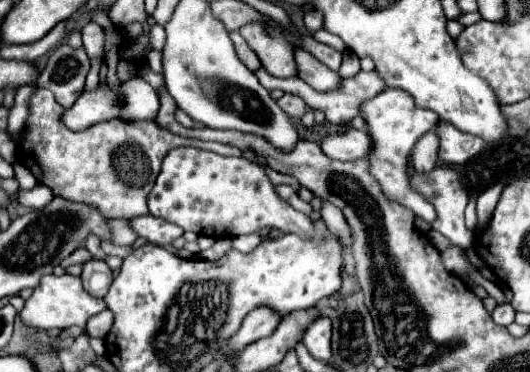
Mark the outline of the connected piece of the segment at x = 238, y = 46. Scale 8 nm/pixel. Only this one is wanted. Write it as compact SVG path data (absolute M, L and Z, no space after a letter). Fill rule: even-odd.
M229 32L229 38L233 40L233 44L235 44L235 50L237 50L237 56L239 56L239 60L251 70L251 72L255 72L259 66L261 66L261 62L259 62L259 58L257 58L257 54L247 46L247 42L241 38L241 34L239 32Z

